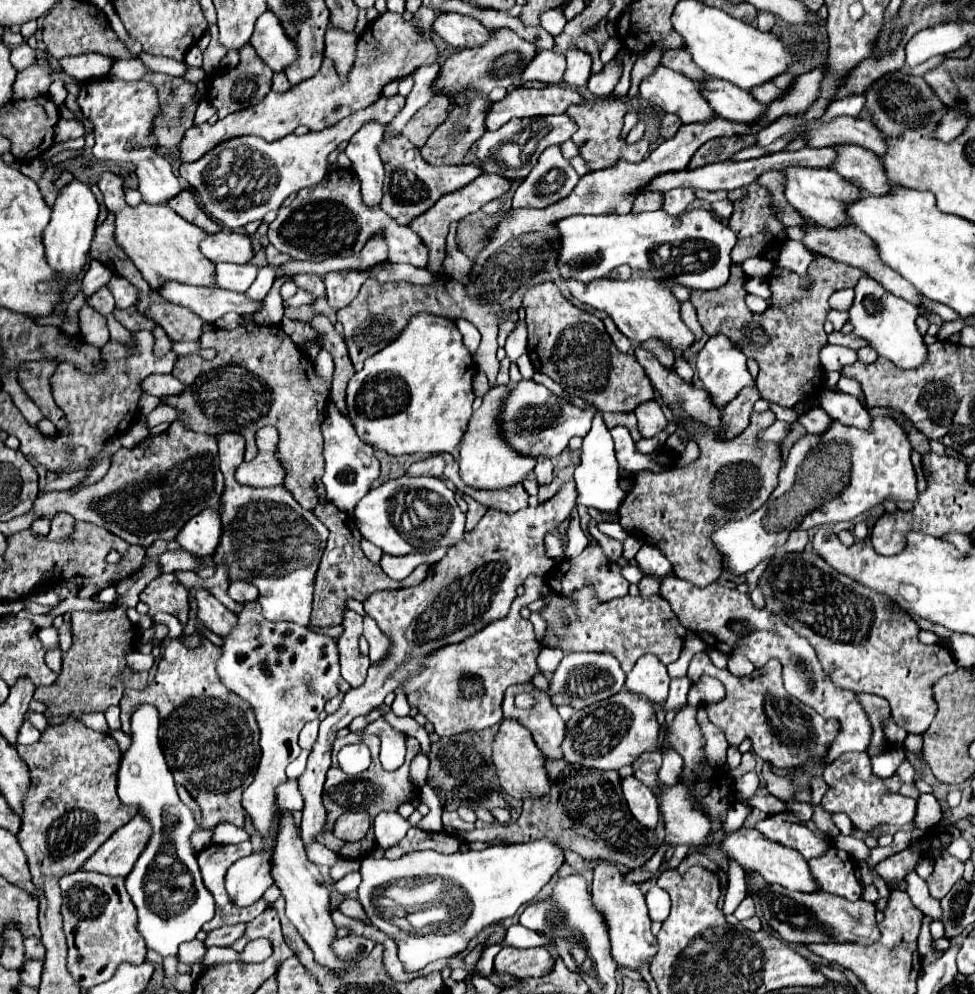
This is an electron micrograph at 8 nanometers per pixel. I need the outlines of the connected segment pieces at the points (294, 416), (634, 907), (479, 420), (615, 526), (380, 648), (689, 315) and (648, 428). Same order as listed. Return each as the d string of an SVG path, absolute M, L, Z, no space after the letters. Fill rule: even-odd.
M254 322L240 324L234 330L222 330L212 328L202 334L200 338L202 348L214 348L218 356L214 360L202 360L196 352L178 356L178 362L174 364L174 378L186 384L186 392L180 396L172 396L164 400L170 406L176 406L184 412L182 422L200 434L214 436L218 432L238 432L246 438L248 448L248 462L254 460L258 448L254 442L254 434L262 426L276 426L280 434L278 442L278 456L282 464L286 466L286 480L284 488L292 492L294 500L302 504L306 510L314 510L314 506L320 502L326 502L326 490L320 482L324 474L324 458L322 458L322 434L320 426L324 422L324 410L330 400L330 386L316 374L314 362L308 360L306 354L298 350L298 346L280 330L274 326L260 326Z
M600 862L594 868L592 880L592 900L594 906L604 914L612 944L612 956L620 968L638 970L642 964L650 964L654 954L658 952L658 942L650 932L650 918L644 902L644 894L640 892L638 884L626 884L624 874L616 866L606 866Z
M510 386L490 388L482 398L482 406L474 410L468 422L468 430L460 440L460 476L472 488L484 488L484 490L508 488L512 484L526 480L536 464L534 458L526 454L516 454L516 450L506 442L506 438L502 438L500 412L508 392L510 392Z
M600 522L598 528L600 528L606 536L616 538L616 540L620 540L620 542L624 542L626 536L628 536L624 530L620 530L620 524L618 524L618 522Z
M370 616L364 618L364 638L370 644L370 662L372 664L382 662L382 658L386 658L392 642L386 634L382 634L382 630L376 626L376 622Z
M690 302L682 304L682 320L684 320L684 322L686 322L686 326L694 332L696 340L700 340L700 338L704 336L702 326L700 326L700 324L698 324L698 320L696 320L696 310L694 310L694 306L692 306Z
M650 400L642 406L638 406L634 410L634 414L638 418L638 430L640 430L642 438L652 438L668 426L668 420L662 412L662 406L656 400Z

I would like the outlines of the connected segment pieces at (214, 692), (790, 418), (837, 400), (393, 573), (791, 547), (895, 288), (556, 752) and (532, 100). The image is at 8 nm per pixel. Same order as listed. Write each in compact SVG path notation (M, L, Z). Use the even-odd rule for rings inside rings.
M169 637L152 644L166 645L158 664L156 684L150 684L144 692L124 692L120 702L122 730L130 734L130 714L134 714L140 704L156 706L162 718L158 736L164 758L174 774L174 780L182 784L198 802L202 812L200 830L212 830L220 822L230 822L242 828L246 818L240 804L242 792L252 782L260 758L254 710L240 696L230 692L218 678L218 646L210 640L204 638L202 646L196 650L190 650L180 640Z
M771 402L768 403L769 409L775 413L777 420L785 421L791 425L797 422L800 415L796 413L792 408L784 408Z
M822 390L820 404L822 404L822 408L828 412L828 416L832 420L838 420L838 422L842 422L846 426L870 430L872 416L862 408L862 404L854 396L844 394L844 392Z
M436 548L432 552L426 552L426 554L406 554L406 556L390 556L390 554L384 554L382 556L382 570L392 578L392 580L404 580L410 572L414 572L416 566L420 564L436 564L440 558L444 558L446 554L446 548Z
M792 530L788 542L784 544L784 550L786 552L802 552L806 548L806 544L808 544L808 532Z
M808 220L808 224L804 228L806 228L806 236L804 236L804 246L806 248L810 248L812 252L818 252L822 256L828 256L836 262L844 262L848 266L860 268L870 278L880 282L886 290L890 290L894 296L900 296L906 302L914 304L916 308L922 308L922 294L918 294L918 290L914 290L914 286L910 286L910 282L906 282L896 270L892 270L890 266L886 266L878 258L878 248L874 246L874 240L866 238L866 234L862 230L858 230L856 226L842 226L842 228L836 228L836 230L828 230L828 228L822 228L822 226L814 224L812 220Z
M524 684L524 688L508 688L502 708L504 708L506 718L518 720L522 726L526 726L532 732L534 742L538 744L538 748L542 750L542 754L546 758L562 760L560 744L566 734L566 722L558 716L558 710L550 704L550 698L546 698L546 694L542 690L534 688L532 684ZM520 692L532 694L538 700L536 706L530 710L516 708L514 698Z
M546 86L546 88L516 88L508 92L504 100L494 102L488 116L486 128L498 130L512 118L526 116L548 116L548 114L564 114L570 104L584 102L584 98L566 86Z

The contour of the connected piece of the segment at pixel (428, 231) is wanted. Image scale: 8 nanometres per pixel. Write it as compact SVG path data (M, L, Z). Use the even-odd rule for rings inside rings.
M482 174L482 176L478 176L474 182L466 184L464 188L454 190L454 192L442 196L428 212L424 212L422 216L418 216L418 218L412 220L412 226L410 226L410 228L412 228L416 234L422 236L424 244L426 244L428 250L430 250L430 266L428 266L430 272L442 272L444 248L446 248L446 234L448 234L450 222L462 220L462 218L466 218L468 214L478 212L486 202L504 196L510 188L512 188L512 186L510 186L510 180L508 180L508 178L498 176L498 174Z

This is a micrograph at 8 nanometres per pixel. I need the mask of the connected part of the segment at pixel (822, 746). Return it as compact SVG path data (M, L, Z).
M696 654L688 668L688 678L692 682L700 680L702 674L718 678L726 686L726 700L708 710L710 722L726 732L730 744L740 744L746 736L752 740L752 752L756 752L772 766L794 770L808 760L822 760L826 756L828 744L840 730L838 720L826 720L810 706L790 698L782 686L782 666L778 660L770 660L764 668L754 670L750 676L732 676L728 670L716 668L708 654Z

